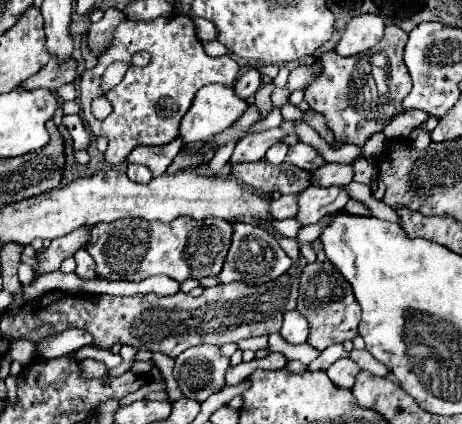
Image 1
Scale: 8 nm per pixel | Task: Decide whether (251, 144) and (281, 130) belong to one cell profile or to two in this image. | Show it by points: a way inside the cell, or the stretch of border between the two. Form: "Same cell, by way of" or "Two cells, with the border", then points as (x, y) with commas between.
Same cell, by way of (266, 137)

